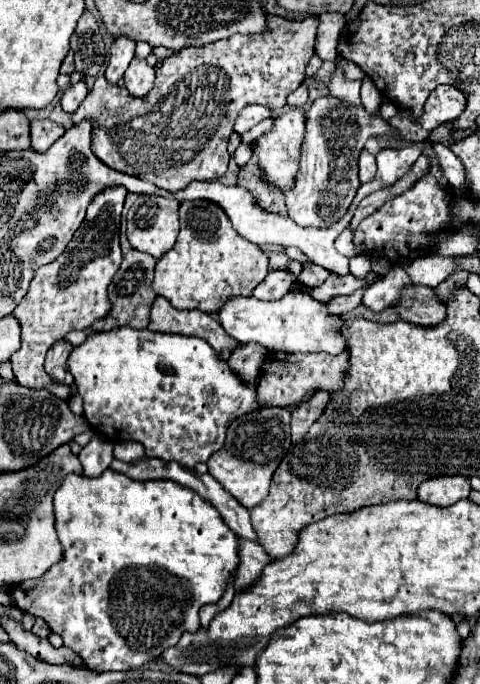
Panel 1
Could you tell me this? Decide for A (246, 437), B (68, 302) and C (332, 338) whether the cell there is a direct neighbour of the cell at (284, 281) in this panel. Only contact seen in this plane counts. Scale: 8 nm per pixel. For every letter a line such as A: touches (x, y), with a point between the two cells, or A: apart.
A: apart
B: apart
C: touches (272, 299)

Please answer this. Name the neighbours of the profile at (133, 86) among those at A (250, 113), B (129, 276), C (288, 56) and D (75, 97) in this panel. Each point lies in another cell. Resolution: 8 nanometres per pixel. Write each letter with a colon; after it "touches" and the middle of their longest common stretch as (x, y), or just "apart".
A: apart
B: apart
C: touches (145, 93)
D: apart

